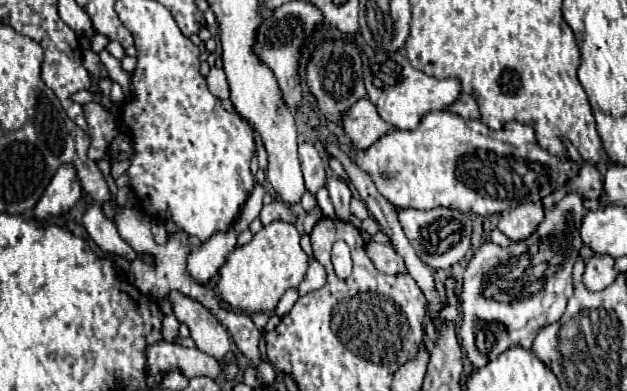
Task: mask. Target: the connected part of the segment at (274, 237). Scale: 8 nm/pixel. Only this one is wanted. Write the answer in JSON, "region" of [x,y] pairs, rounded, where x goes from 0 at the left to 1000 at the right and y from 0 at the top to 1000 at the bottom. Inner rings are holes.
{"region":[[[435,565],[432,575],[419,581],[400,621],[378,632],[365,647],[359,678],[352,683],[352,714],[346,739],[359,775],[378,785],[384,795],[419,795],[435,801],[445,765],[458,739],[474,739],[477,724],[486,714],[493,657],[480,637],[480,601],[470,575]]]}

